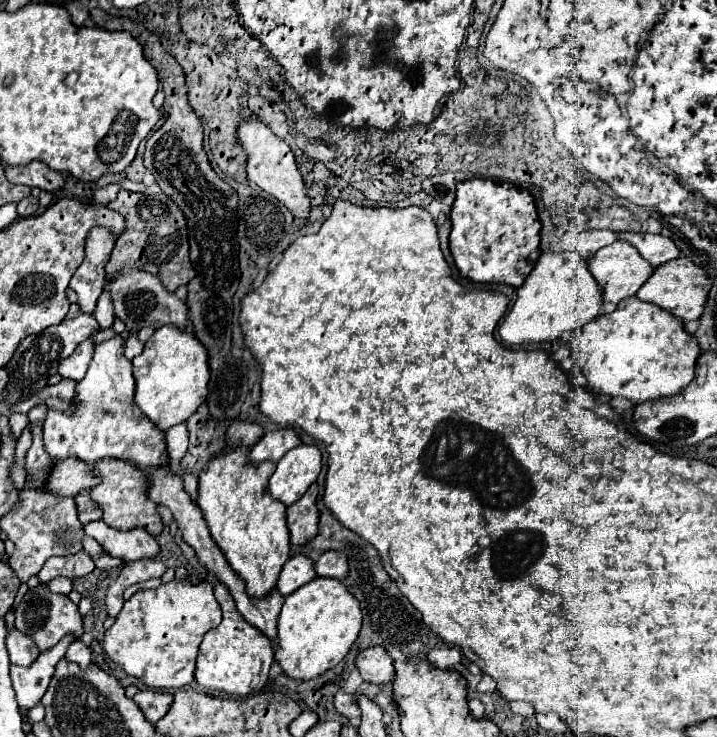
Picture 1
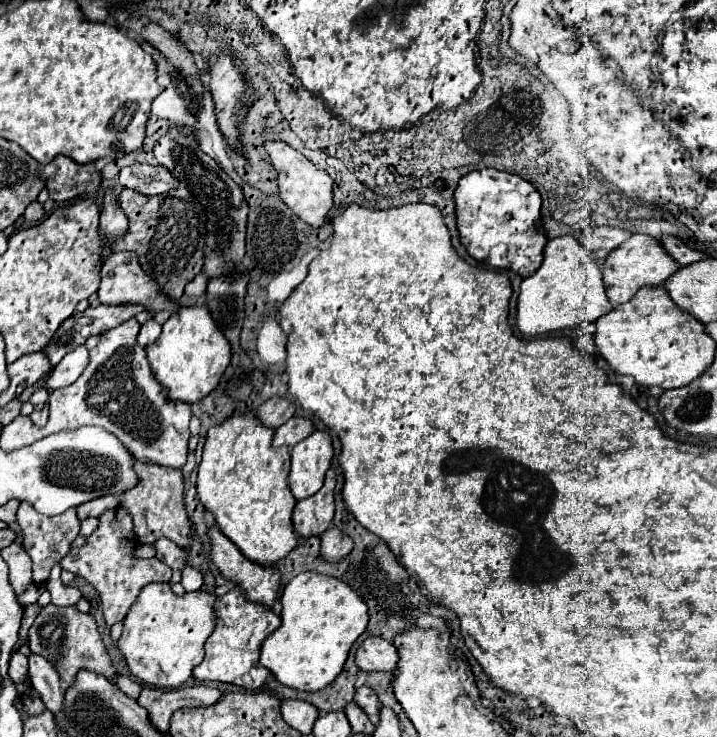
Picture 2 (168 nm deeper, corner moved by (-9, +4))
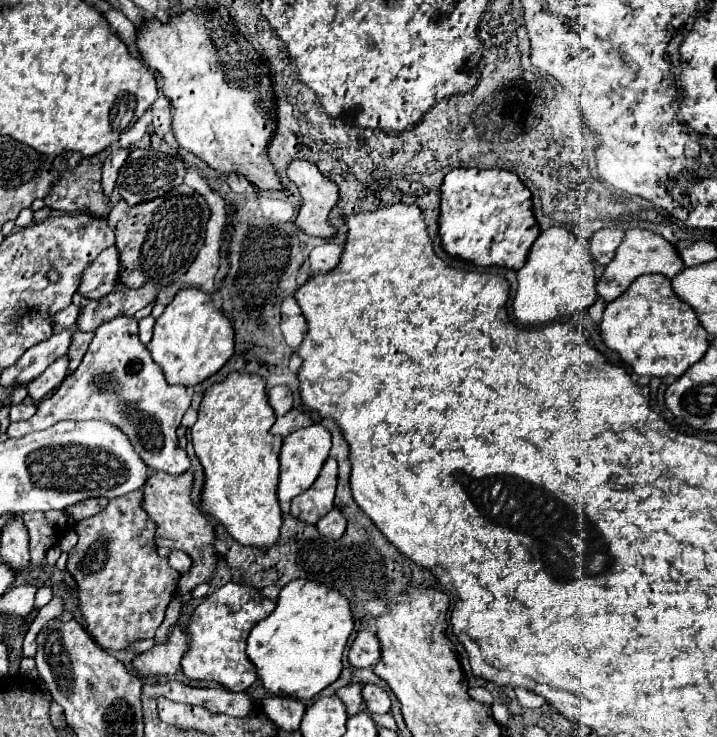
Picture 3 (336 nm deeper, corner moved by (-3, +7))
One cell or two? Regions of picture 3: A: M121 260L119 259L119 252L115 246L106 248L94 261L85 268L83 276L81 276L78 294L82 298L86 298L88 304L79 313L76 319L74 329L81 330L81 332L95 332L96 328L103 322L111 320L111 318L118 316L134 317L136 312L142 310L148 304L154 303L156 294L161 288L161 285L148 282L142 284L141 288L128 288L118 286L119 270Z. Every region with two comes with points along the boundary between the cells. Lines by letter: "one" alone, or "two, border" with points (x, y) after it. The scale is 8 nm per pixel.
A: two, border (119, 287), (114, 288), (106, 295), (90, 300)

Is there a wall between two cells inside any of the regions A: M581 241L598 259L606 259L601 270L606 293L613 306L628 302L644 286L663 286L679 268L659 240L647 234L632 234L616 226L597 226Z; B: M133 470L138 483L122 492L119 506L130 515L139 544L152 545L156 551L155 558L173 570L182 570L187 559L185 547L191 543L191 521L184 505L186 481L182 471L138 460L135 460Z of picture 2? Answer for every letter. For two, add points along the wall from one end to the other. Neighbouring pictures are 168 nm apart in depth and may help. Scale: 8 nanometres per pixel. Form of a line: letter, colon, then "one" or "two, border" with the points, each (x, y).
A: two, border (632, 235), (616, 246), (606, 258)
B: two, border (150, 544), (158, 537), (167, 537), (184, 548)

